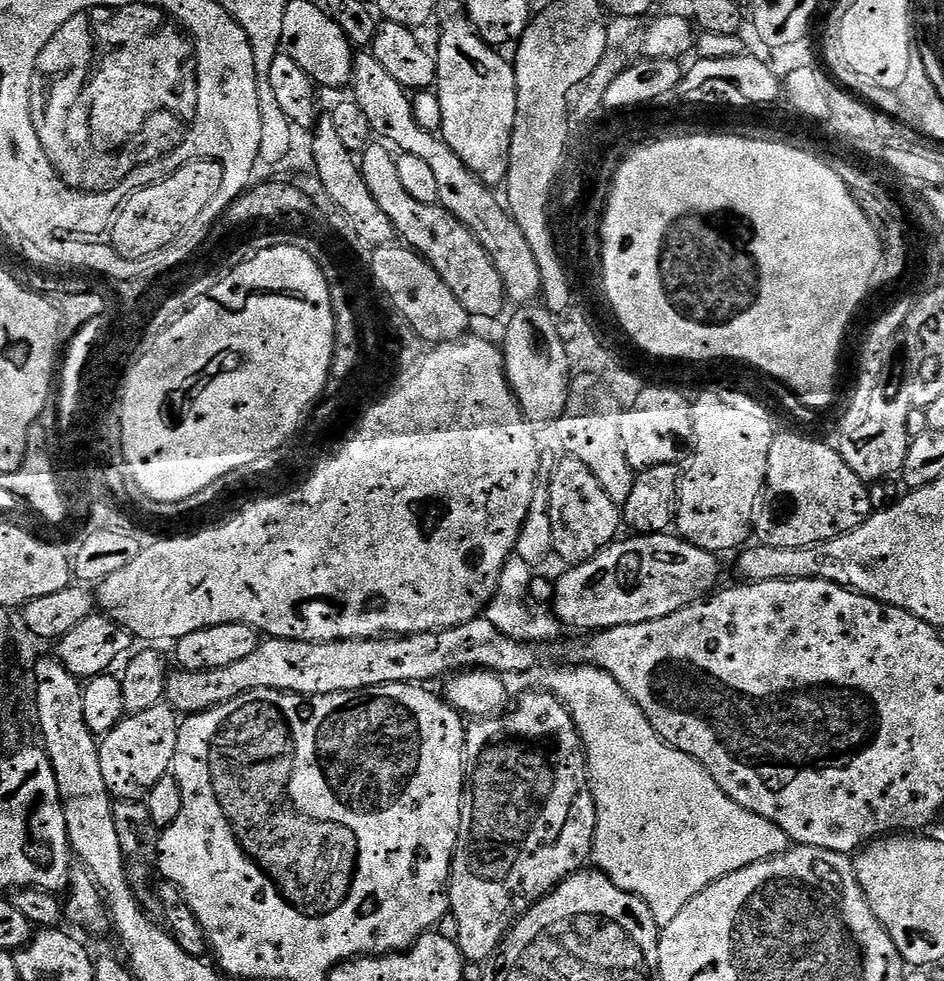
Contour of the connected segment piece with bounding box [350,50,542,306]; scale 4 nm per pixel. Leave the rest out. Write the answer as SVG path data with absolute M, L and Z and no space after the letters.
M371 51L355 53L351 88L356 104L362 106L362 114L366 114L366 122L370 122L373 133L381 141L387 142L393 149L400 148L396 150L403 154L414 154L414 158L422 158L422 162L430 165L431 172L438 178L439 204L450 210L450 214L454 214L454 218L458 218L458 222L465 224L476 235L478 242L482 242L494 262L494 270L498 270L502 278L505 297L511 303L513 300L516 306L533 303L541 295L542 278L539 277L538 264L521 227L502 203L501 197L496 197L492 193L495 191L483 184L437 133L422 130L422 126L414 122L412 96L401 84L394 82L394 78L390 78Z

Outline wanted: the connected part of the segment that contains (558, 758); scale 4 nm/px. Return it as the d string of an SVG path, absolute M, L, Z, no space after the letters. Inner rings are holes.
M541 690L541 692L528 692L520 701L513 703L511 707L507 710L499 713L493 714L490 716L485 716L483 718L476 718L467 725L465 734L464 734L464 770L466 773L466 779L464 782L464 805L462 806L462 826L460 827L460 833L458 834L458 846L456 847L456 853L452 859L452 873L448 879L448 906L450 909L451 919L456 919L456 932L454 931L454 939L457 946L460 947L460 953L464 955L465 961L471 962L472 960L476 964L480 964L485 960L485 962L491 961L495 957L496 953L500 951L500 943L503 942L505 936L508 935L509 930L516 924L517 920L520 917L525 916L531 908L535 906L543 898L543 896L548 896L554 889L566 877L573 876L575 872L581 871L585 867L584 863L589 863L592 860L592 843L594 842L594 834L596 833L596 803L592 797L592 784L588 780L588 754L584 750L584 743L582 738L578 734L578 730L574 726L574 718L570 714L568 705L563 704L559 698L554 695L554 693L547 690Z

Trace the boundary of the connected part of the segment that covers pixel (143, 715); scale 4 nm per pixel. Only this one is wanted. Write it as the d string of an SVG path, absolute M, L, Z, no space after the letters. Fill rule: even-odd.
M161 702L150 706L150 710L125 715L102 737L99 741L102 775L106 777L106 786L113 797L143 797L163 776L169 775L180 726L176 709Z

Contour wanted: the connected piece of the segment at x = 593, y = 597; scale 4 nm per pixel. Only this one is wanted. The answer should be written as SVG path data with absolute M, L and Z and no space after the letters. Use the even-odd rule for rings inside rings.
M632 534L629 537L629 540L617 539L586 563L571 565L564 570L568 572L555 577L550 608L561 625L567 629L585 628L585 633L595 634L606 628L666 618L705 599L721 583L717 553L702 550L676 534Z

